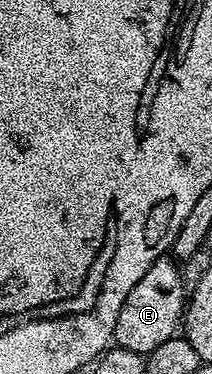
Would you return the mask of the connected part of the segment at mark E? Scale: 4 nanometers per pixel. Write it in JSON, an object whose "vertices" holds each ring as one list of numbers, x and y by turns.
{"vertices":[[166,255,158,257,156,263,144,271,144,279,128,291,128,299,124,299,120,315,116,315,113,340,117,348,143,355,156,351,160,343,168,343,168,339,179,332,187,304,188,290,182,281,179,262]]}

